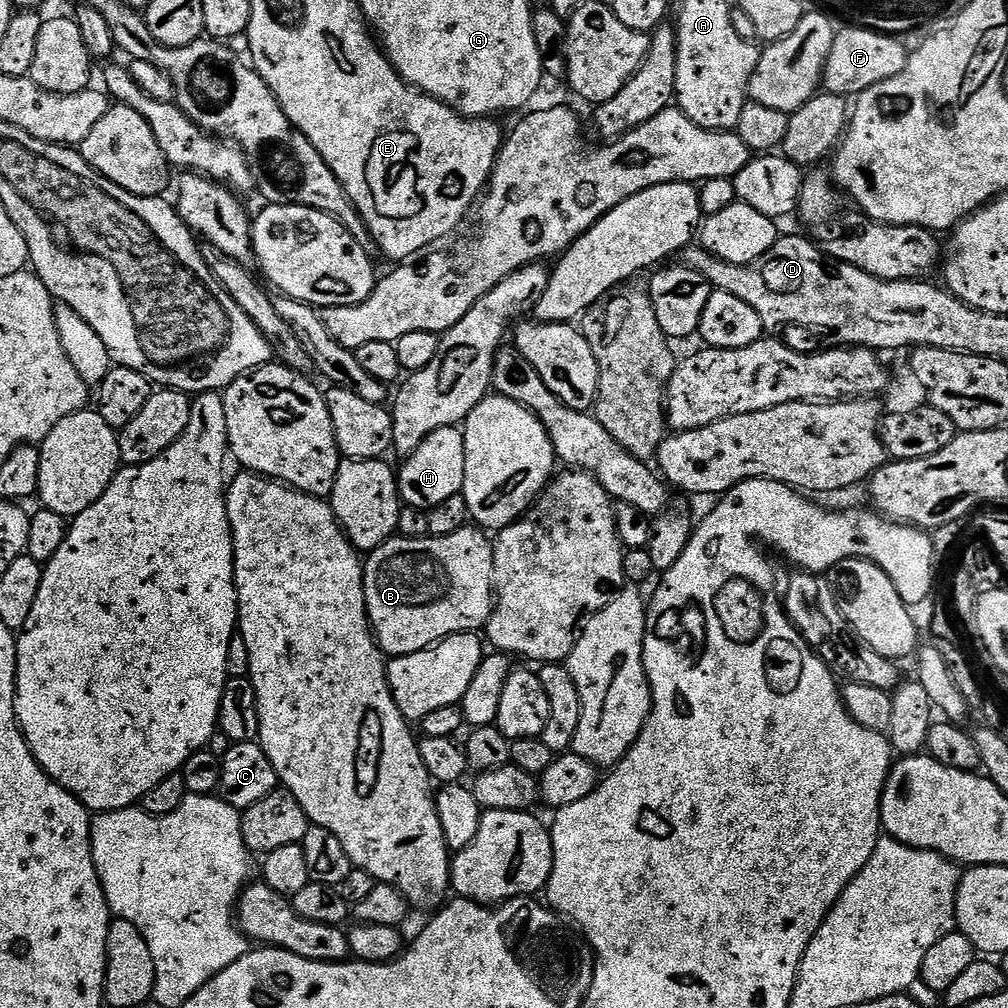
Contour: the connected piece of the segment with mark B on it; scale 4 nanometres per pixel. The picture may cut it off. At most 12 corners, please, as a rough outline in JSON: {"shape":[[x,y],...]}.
{"shape":[[476,526],[367,553],[385,657],[479,633],[493,541]]}

